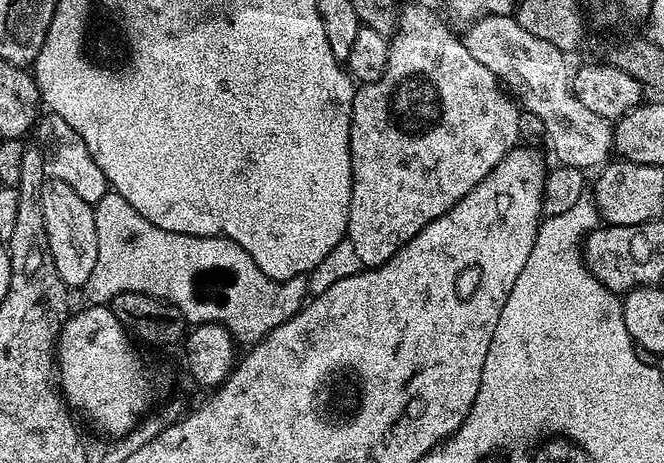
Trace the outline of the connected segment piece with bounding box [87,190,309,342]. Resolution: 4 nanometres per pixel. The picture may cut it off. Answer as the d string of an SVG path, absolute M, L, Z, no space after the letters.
M109 190L94 206L98 258L97 288L89 287L93 305L107 305L120 292L153 296L179 308L188 322L212 321L227 329L233 341L255 342L295 316L309 295L303 275L289 280L270 277L232 240L159 228L138 214L122 194Z

